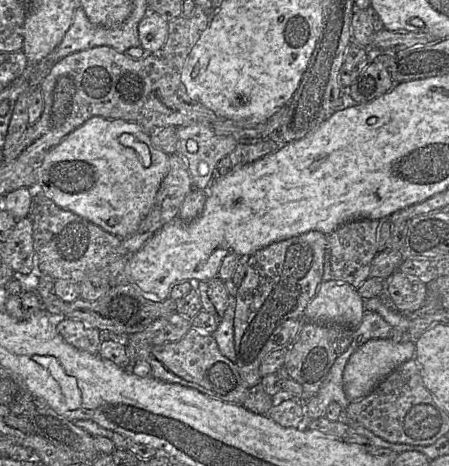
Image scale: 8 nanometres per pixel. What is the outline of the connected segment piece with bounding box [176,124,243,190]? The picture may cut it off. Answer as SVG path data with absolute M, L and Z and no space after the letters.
M209 126L177 127L177 152L187 163L193 188L209 190L217 164L243 141L216 134Z

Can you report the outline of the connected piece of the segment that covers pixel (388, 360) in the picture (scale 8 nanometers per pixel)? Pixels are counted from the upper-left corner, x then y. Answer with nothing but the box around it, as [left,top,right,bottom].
[343,338,415,402]

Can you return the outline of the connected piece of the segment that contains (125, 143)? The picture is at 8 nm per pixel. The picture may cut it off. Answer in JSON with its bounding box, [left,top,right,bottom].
[28,116,169,239]

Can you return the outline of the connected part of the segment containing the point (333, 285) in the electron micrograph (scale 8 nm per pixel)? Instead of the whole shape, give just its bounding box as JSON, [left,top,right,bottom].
[306,281,364,330]

